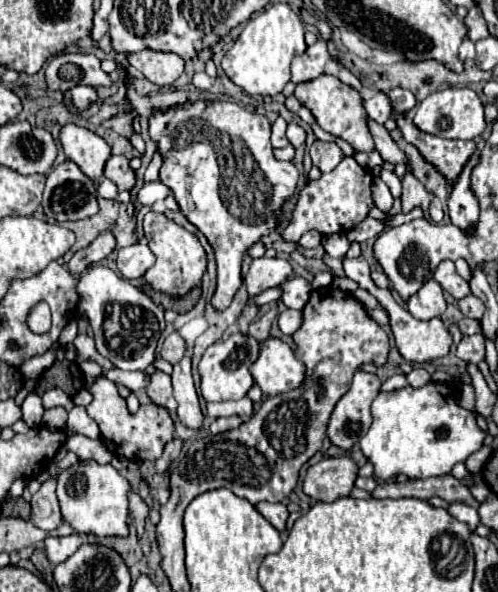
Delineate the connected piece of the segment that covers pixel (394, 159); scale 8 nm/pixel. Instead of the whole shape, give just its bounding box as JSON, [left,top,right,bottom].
[368,119,412,173]

